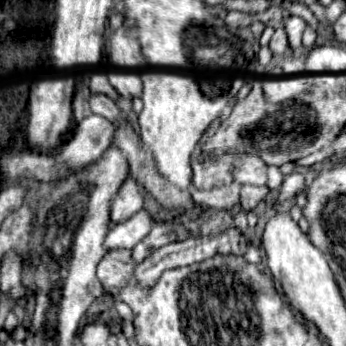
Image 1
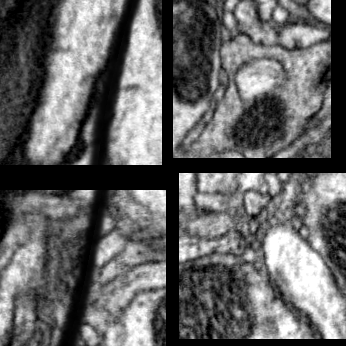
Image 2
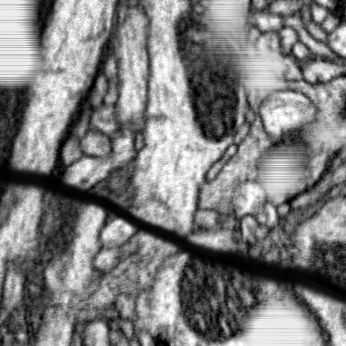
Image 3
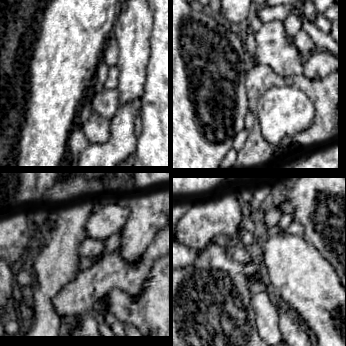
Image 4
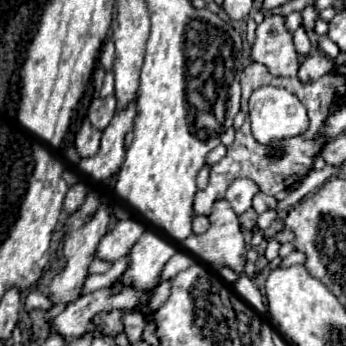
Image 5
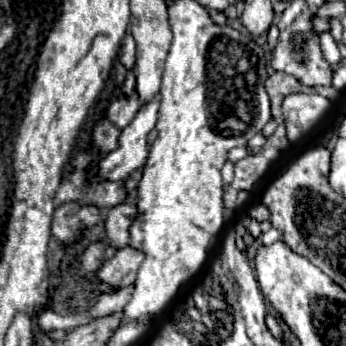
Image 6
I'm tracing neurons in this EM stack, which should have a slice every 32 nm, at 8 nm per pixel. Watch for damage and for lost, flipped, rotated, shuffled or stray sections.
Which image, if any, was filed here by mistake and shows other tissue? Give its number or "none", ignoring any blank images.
none

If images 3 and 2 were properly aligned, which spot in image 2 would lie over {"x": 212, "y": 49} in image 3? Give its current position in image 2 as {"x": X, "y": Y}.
{"x": 188, "y": 19}

